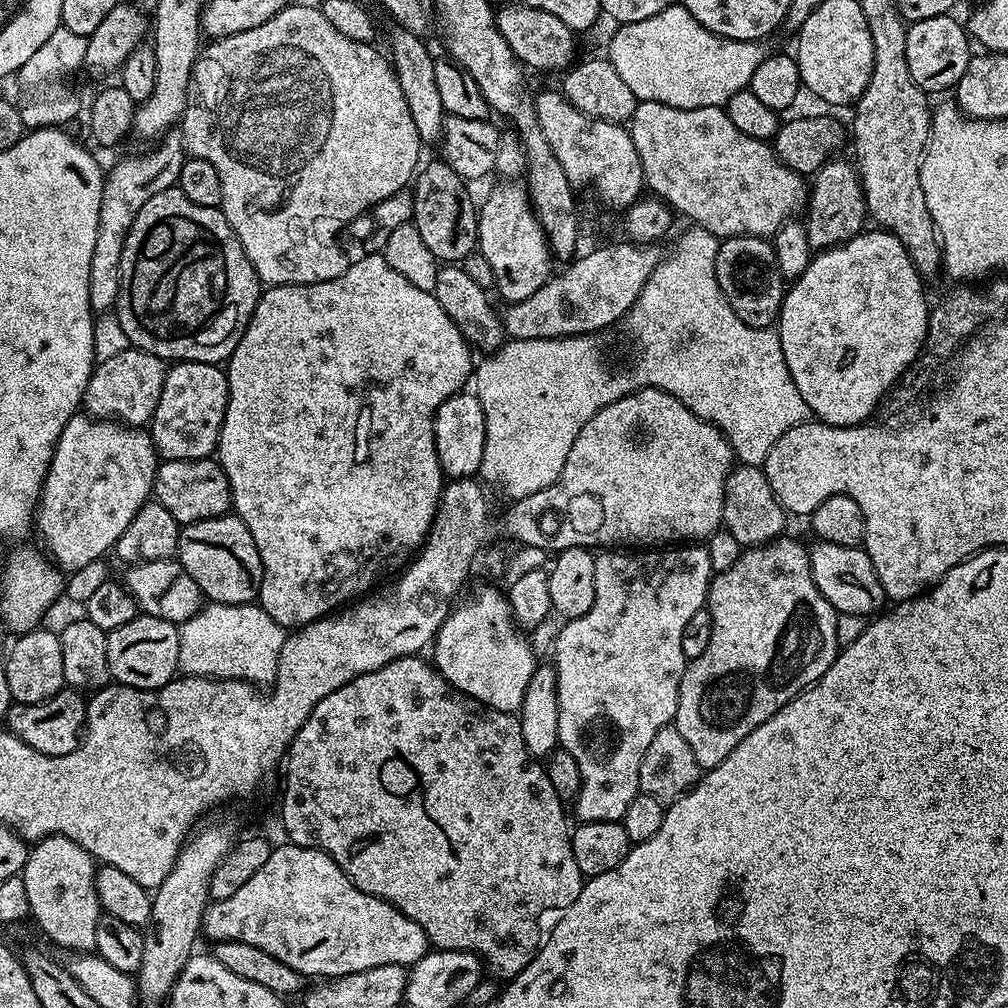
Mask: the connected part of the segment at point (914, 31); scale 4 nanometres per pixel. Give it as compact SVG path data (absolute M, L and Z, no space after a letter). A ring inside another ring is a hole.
M949 14L938 18L922 18L907 25L906 34L906 66L910 70L910 78L923 92L935 94L955 89L956 84L966 74L966 66L970 59L968 44L970 36L965 25Z

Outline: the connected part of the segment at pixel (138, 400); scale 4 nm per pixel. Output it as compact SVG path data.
M129 346L122 350L122 354L101 360L93 367L92 376L84 391L83 411L98 420L115 420L129 426L147 425L158 406L158 398L162 398L162 386L168 377L168 369L169 365L154 354Z

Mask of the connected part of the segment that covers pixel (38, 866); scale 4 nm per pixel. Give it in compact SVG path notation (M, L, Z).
M48 836L31 845L24 863L24 885L31 919L60 948L77 953L92 952L96 947L94 934L102 915L96 893L97 861L78 842L65 836Z

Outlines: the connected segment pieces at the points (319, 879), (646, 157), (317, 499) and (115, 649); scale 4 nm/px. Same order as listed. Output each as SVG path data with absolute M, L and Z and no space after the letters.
M284 842L281 848L273 847L270 858L266 858L266 863L259 868L258 874L254 874L254 878L250 878L250 882L246 882L246 886L242 886L237 892L230 894L230 898L222 898L209 903L208 910L204 914L202 932L205 937L209 936L209 941L212 942L237 940L246 942L246 946L258 946L258 950L266 950L266 954L274 954L274 958L278 958L278 962L286 962L286 966L294 966L294 970L298 970L305 978L312 978L312 976L335 978L354 974L358 970L370 970L374 966L390 966L391 964L411 966L417 964L430 951L428 936L422 930L422 926L418 926L418 922L414 922L414 918L406 918L406 914L402 914L387 900L358 890L358 886L354 886L354 882L350 882L347 874L340 869L338 862L334 862L334 858L330 858L330 854L326 854L321 848L303 848L291 842Z
M642 100L637 103L634 114L632 115L630 131L634 138L634 150L638 150L638 158L642 158L645 185L655 195L659 196L661 200L665 200L669 208L675 210L679 215L681 212L682 215L689 216L692 219L689 221L695 227L710 230L718 238L727 238L729 236L762 236L771 238L776 235L776 231L784 223L805 211L809 193L809 189L806 187L805 177L801 176L799 172L795 172L786 167L776 156L776 149L771 143L759 140L758 138L750 138L750 134L742 134L742 130L738 130L738 126L734 126L734 122L730 122L727 111L723 107L702 106L701 108L675 108L674 106L666 106L662 102Z
M364 254L361 257L361 260L353 259L349 263L347 270L333 280L318 282L317 284L277 284L269 287L256 304L254 314L234 350L234 354L226 361L228 405L222 422L222 430L220 431L218 463L222 466L222 470L230 482L232 507L235 515L239 516L240 521L246 526L246 530L250 530L250 538L254 538L254 546L258 546L258 558L262 558L264 573L262 574L262 586L260 587L258 603L260 607L266 610L266 614L270 614L270 618L274 618L274 622L278 622L286 630L295 630L315 620L321 620L324 616L337 611L341 606L363 597L365 593L375 589L381 583L379 580L387 572L393 571L392 573L395 573L397 570L403 569L419 553L424 541L428 539L428 532L432 528L436 511L440 509L440 498L444 494L446 483L444 471L440 469L440 463L438 462L438 450L434 446L434 418L436 417L436 411L438 406L442 406L442 402L446 402L446 398L450 398L455 392L461 391L467 385L464 384L467 380L469 383L474 372L473 349L465 340L464 335L460 333L458 325L450 318L450 314L446 314L446 310L442 310L442 306L436 301L436 297L426 290L418 290L418 286L414 286L414 282L406 282L406 278L402 278L402 274L398 274L398 270L394 270L394 266L390 266L390 262L386 262L383 255Z
M137 614L130 622L108 633L106 662L110 666L110 677L115 683L141 688L144 692L166 686L177 675L179 649L180 630L177 625L162 618Z

